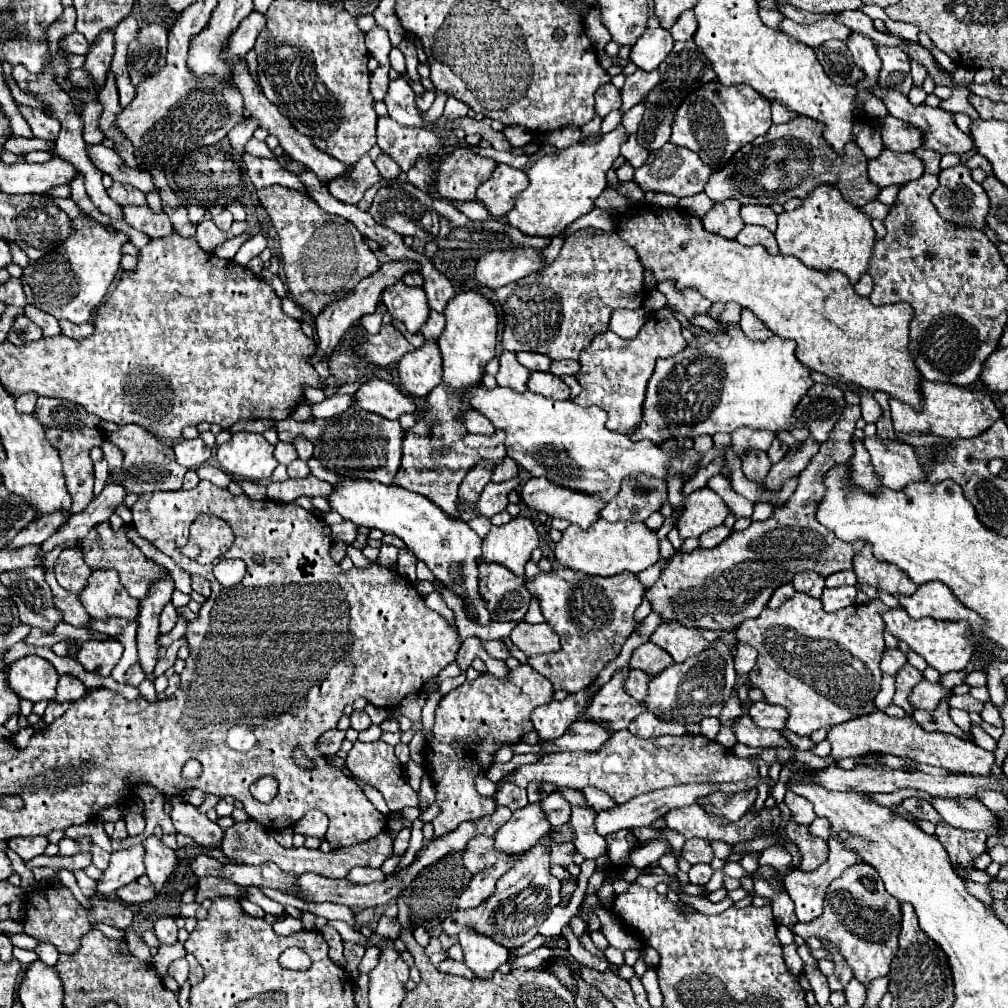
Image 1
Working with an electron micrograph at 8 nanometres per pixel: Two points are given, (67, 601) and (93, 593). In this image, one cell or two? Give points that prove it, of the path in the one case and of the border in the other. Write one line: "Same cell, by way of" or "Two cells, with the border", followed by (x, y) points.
Two cells, with the border (80, 595), (82, 606), (84, 606), (86, 612), (89, 614), (89, 617), (91, 619)

